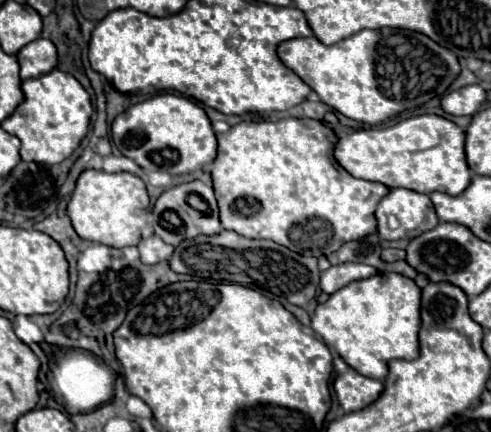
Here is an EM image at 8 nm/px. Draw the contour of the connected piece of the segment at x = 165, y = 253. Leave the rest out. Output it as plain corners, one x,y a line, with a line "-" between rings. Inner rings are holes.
146,235
142,241
140,241
140,245
138,245
138,249
140,249
140,259
142,259
142,263
144,265
156,265
156,263
160,263
160,261
166,261
166,259
170,259
170,255
172,255
172,251
174,251
174,247
172,245
168,245
168,243
164,243
158,235

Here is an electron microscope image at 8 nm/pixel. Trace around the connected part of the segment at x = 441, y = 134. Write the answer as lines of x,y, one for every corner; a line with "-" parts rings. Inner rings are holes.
418,115
392,127
354,131
340,137
334,157
352,177
378,181
390,189
404,187
426,195
442,191
456,197
472,179
464,153
464,131
440,115

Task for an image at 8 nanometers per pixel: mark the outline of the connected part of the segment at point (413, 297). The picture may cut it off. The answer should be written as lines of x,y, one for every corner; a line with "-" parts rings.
378,273
332,293
312,315
314,333
354,371
384,381
390,359
418,359
420,287
400,273

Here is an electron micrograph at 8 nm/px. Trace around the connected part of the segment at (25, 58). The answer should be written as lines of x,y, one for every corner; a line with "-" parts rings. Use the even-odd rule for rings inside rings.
36,39
18,53
22,81
50,73
58,65
58,53
50,39

